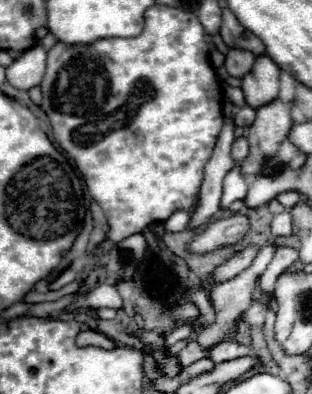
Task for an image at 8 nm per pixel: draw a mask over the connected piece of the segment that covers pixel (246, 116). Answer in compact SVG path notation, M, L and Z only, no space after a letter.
M244 106L244 108L240 108L240 110L236 112L236 126L240 126L240 128L244 128L244 126L250 126L250 124L254 122L254 116L256 116L254 108L250 108L250 106Z

